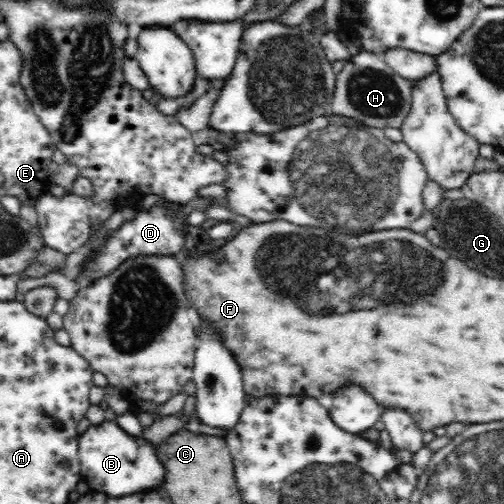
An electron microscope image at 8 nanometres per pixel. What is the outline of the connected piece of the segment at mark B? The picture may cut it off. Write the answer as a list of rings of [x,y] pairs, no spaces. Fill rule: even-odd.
[[[104,420],[102,424],[90,426],[84,433],[79,435],[79,461],[81,475],[83,476],[84,488],[92,486],[100,492],[106,492],[110,496],[128,496],[136,492],[144,492],[153,488],[162,488],[165,477],[163,462],[160,462],[154,446],[142,435],[132,436],[118,426],[117,421]]]

